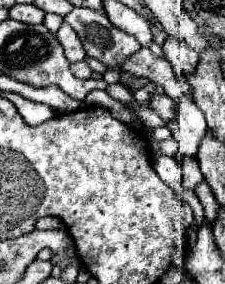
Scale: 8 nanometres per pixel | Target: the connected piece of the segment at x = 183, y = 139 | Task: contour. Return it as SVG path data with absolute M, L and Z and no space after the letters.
M185 94L175 104L175 112L177 112L175 120L171 120L167 126L171 128L173 136L179 142L177 160L181 160L183 156L197 156L199 142L201 142L201 138L205 136L205 130L207 130L205 116L193 104L193 100L189 98L189 94Z

